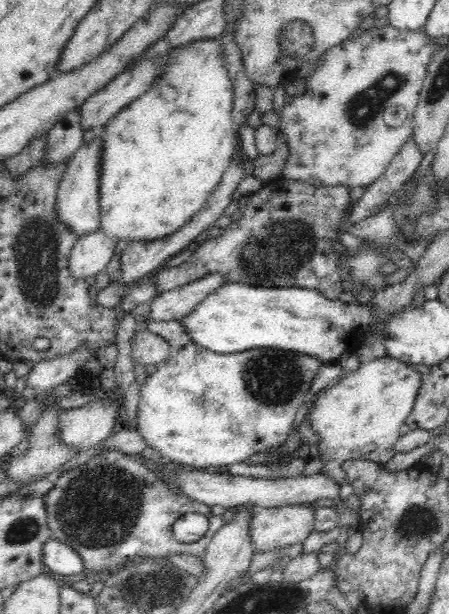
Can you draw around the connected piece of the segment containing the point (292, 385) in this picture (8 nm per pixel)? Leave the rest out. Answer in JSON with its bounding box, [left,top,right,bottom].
[136,342,324,470]

